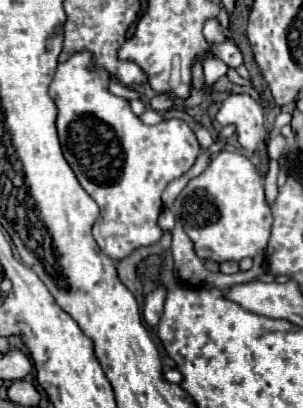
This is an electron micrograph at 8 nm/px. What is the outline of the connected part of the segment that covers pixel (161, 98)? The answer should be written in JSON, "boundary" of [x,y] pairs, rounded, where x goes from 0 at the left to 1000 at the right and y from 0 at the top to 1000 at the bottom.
{"boundary":[[[512,233],[512,238],[492,248],[492,257],[498,257],[498,267],[512,267],[512,272],[551,272],[551,267],[571,257],[571,248],[564,248],[558,233]]]}

